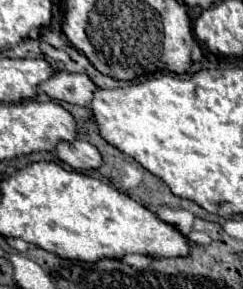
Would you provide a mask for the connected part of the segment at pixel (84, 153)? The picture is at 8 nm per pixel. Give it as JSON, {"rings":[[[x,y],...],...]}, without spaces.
{"rings":[[[75,140],[75,142],[59,142],[55,148],[55,154],[69,164],[75,170],[89,170],[89,168],[99,168],[103,164],[101,152],[85,142],[85,140]]]}

